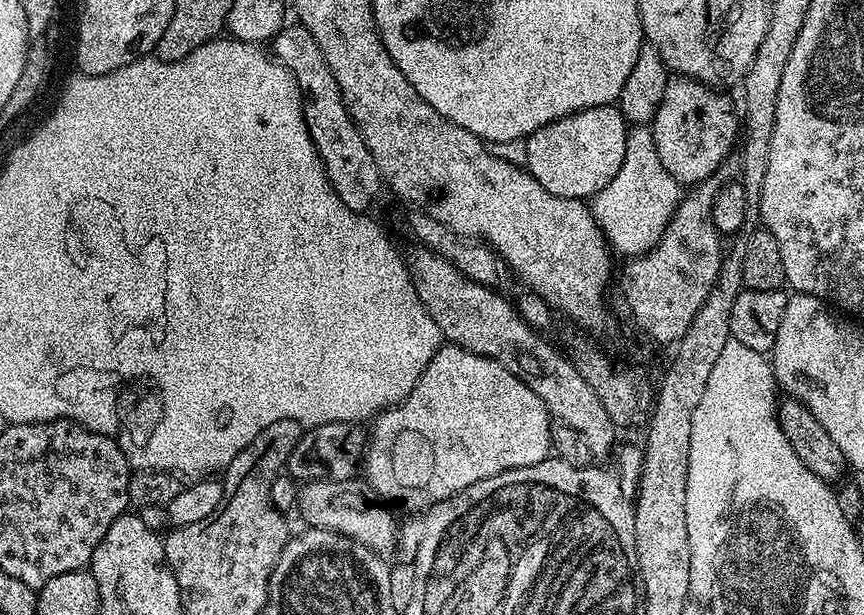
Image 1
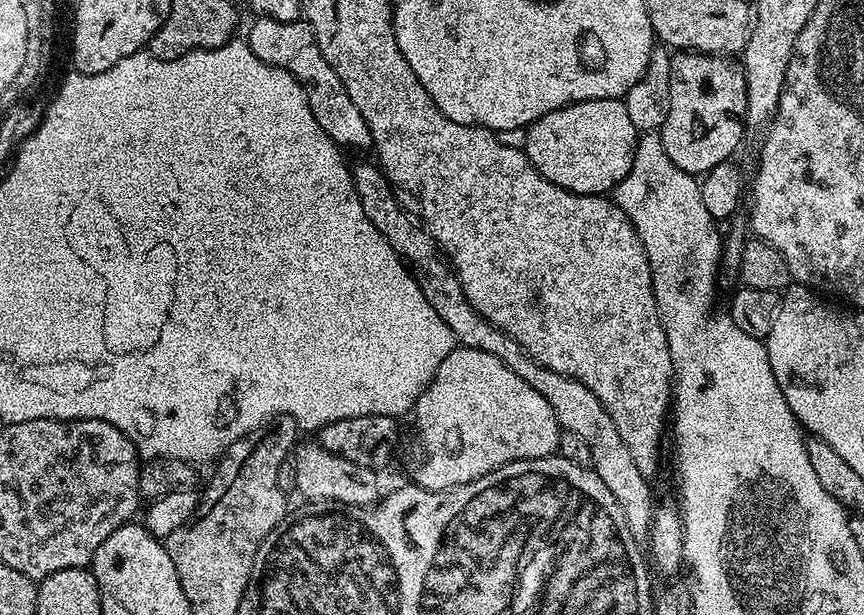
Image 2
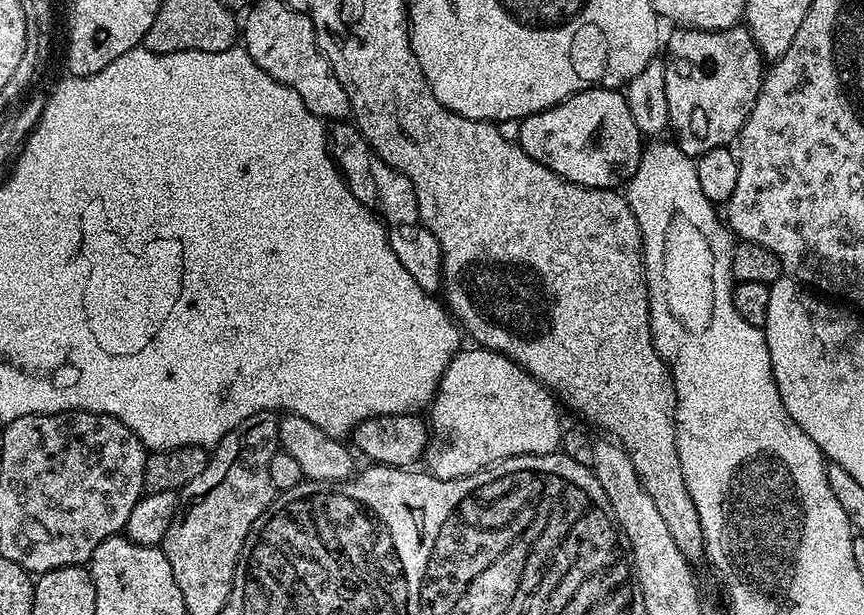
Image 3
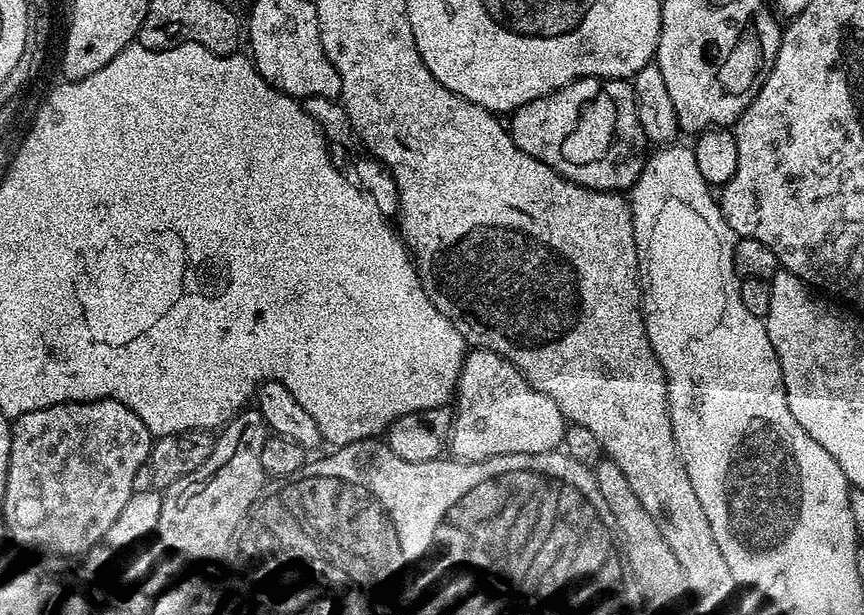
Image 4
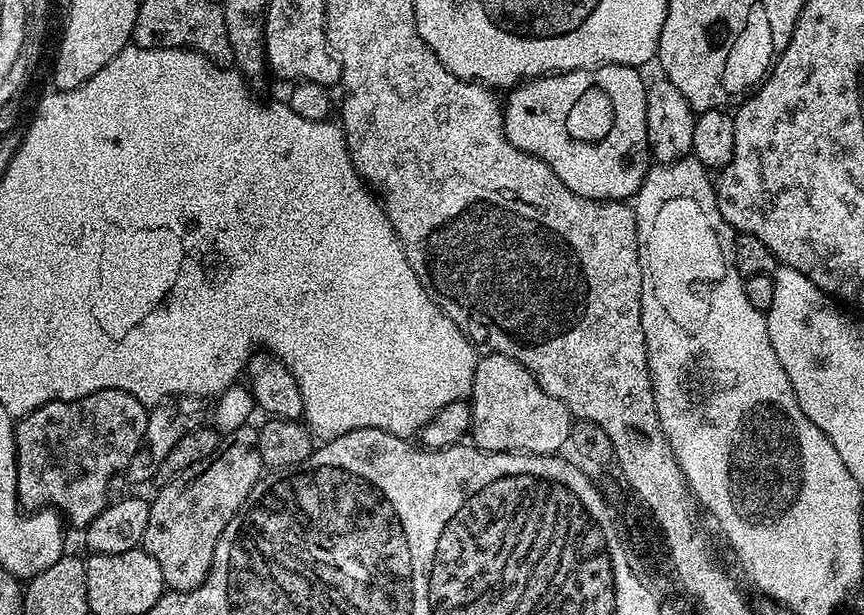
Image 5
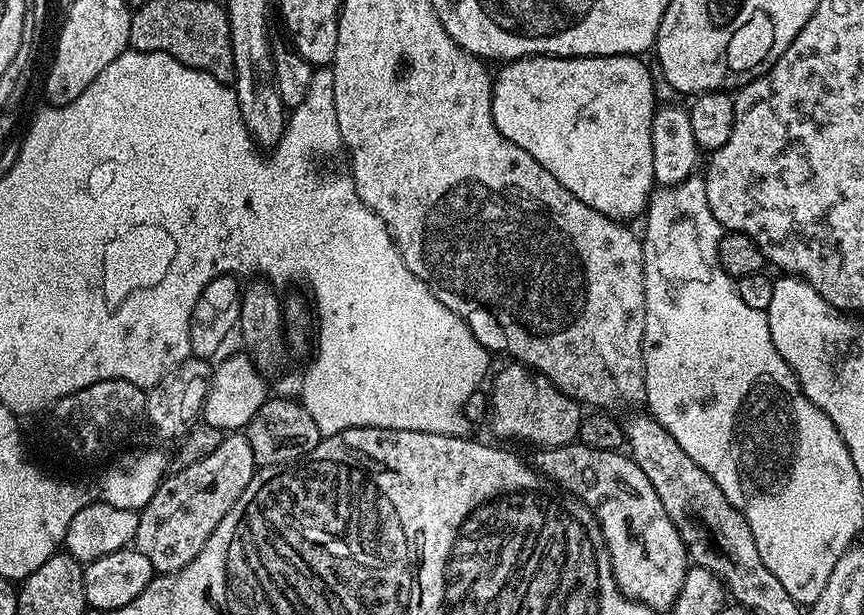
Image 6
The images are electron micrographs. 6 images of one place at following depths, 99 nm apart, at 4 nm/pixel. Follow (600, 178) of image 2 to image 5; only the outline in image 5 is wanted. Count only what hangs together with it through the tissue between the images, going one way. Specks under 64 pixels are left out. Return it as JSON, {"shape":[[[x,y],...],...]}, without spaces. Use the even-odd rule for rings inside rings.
{"shape":[[[607,64],[601,68],[579,68],[573,72],[537,76],[515,85],[507,93],[508,104],[506,100],[502,108],[508,141],[546,162],[571,192],[587,200],[624,202],[635,197],[650,167],[646,126],[648,90],[646,80],[636,72],[639,71],[635,67],[626,64]]]}

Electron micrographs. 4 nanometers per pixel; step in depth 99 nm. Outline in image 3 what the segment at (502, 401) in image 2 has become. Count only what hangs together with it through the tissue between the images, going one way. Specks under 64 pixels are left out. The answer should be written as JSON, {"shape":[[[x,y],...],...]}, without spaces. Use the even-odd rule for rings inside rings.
{"shape":[[[472,346],[469,352],[464,351],[457,351],[449,360],[436,387],[436,395],[430,401],[432,420],[426,460],[432,463],[432,475],[453,480],[459,476],[472,476],[480,469],[499,464],[511,456],[545,456],[547,452],[557,451],[562,444],[562,423],[556,413],[557,401],[553,393],[500,352],[479,346]]]}

